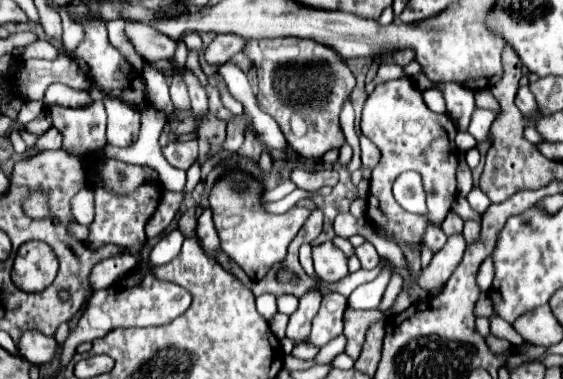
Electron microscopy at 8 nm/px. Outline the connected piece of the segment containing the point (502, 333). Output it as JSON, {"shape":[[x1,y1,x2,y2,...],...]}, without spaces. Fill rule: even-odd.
{"shape":[[494,316,490,318,490,334,496,336,496,338,508,340,512,346,520,346,522,344,522,336,512,326,508,326,504,320,498,320]]}

